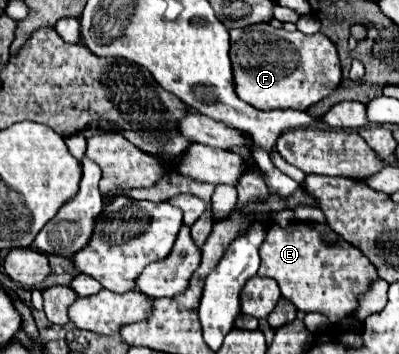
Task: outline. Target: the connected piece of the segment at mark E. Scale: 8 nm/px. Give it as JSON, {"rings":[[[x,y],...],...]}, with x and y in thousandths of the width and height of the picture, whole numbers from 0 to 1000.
{"rings":[[[727,627],[722,644],[677,633],[672,667],[652,695],[652,780],[677,780],[697,797],[707,836],[722,842],[757,881],[807,881],[827,910],[847,910],[897,864],[897,836],[927,814],[927,791],[947,785],[942,757],[912,729],[882,689],[847,678],[842,695],[822,695],[807,678],[822,638],[792,633],[787,644],[767,627]]]}

